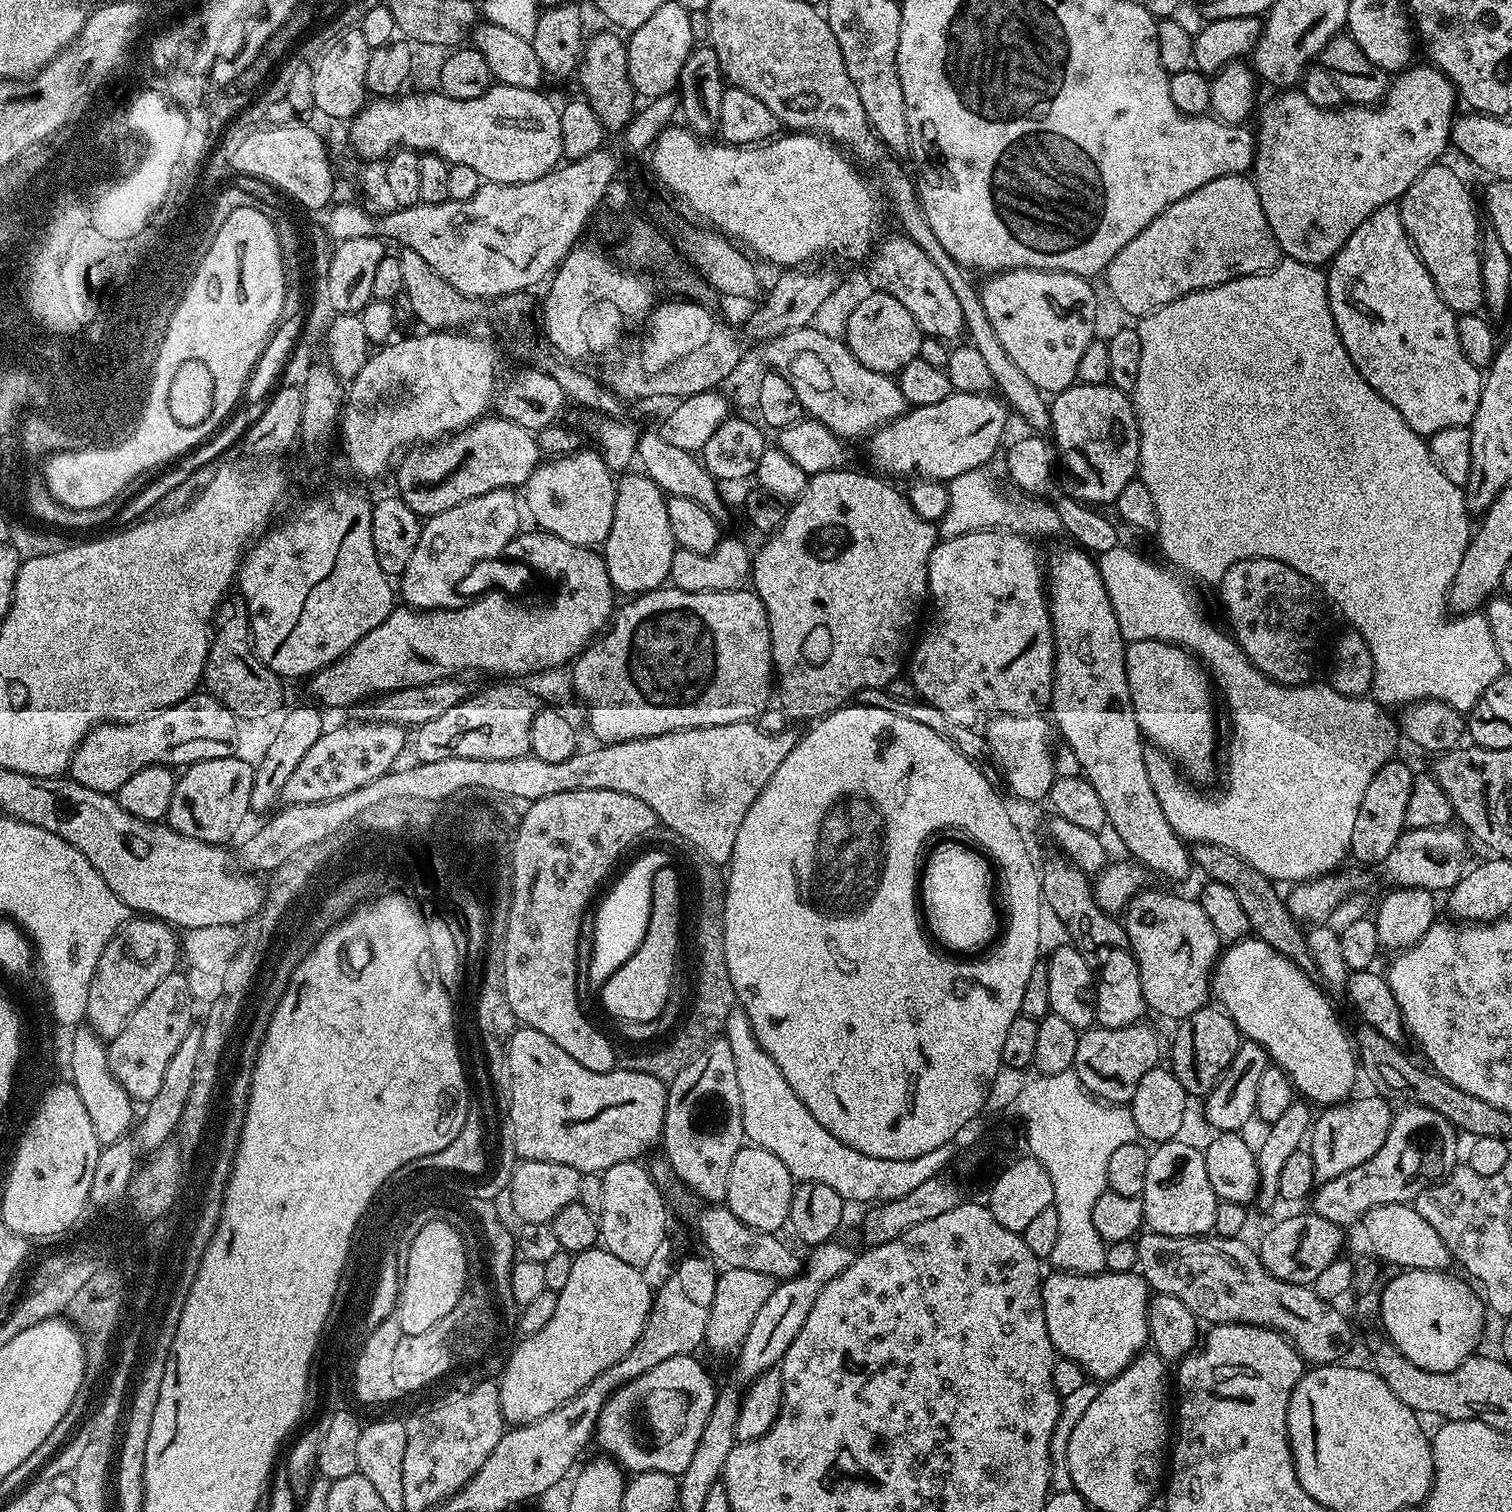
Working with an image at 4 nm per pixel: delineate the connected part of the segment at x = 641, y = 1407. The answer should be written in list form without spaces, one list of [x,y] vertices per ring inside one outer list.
[[[692,1354],[666,1358],[666,1362],[658,1362],[654,1370],[617,1388],[604,1403],[596,1423],[594,1444],[600,1447],[599,1451],[607,1454],[629,1473],[661,1472],[679,1478],[686,1466],[690,1466],[690,1457],[698,1447],[698,1438],[702,1438],[702,1426],[706,1426],[710,1410],[714,1410],[718,1391],[718,1384],[712,1381],[711,1374],[695,1360],[696,1358]]]

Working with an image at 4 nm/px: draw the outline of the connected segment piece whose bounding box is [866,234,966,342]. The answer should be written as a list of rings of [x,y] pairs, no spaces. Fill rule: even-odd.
[[[896,234],[877,243],[867,261],[866,273],[872,280],[875,291],[885,292],[898,299],[907,310],[910,310],[911,317],[925,337],[935,338],[940,342],[956,342],[965,335],[962,306],[958,306],[958,298],[954,295],[954,290],[950,290],[950,282],[946,282],[942,270],[938,270],[938,266],[930,262],[925,251],[908,236]]]

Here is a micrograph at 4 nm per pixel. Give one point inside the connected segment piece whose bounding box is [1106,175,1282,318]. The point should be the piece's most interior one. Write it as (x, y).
(1217, 233)

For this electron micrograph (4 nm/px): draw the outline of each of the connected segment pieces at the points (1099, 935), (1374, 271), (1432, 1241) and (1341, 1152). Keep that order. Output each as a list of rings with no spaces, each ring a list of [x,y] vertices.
[[[1067,858],[1059,859],[1048,860],[1045,864],[1043,861],[1040,873],[1042,900],[1047,911],[1049,908],[1064,923],[1065,930],[1072,935],[1071,943],[1089,953],[1103,953],[1110,948],[1128,948],[1128,935],[1123,923],[1113,913],[1103,912],[1096,905],[1096,893],[1089,873],[1082,871]]]
[[[1387,204],[1374,210],[1374,214],[1370,214],[1370,218],[1366,218],[1366,222],[1362,222],[1362,226],[1358,226],[1358,230],[1354,230],[1354,234],[1350,234],[1350,238],[1346,238],[1342,250],[1338,250],[1338,254],[1327,265],[1326,275],[1328,277],[1328,301],[1330,310],[1334,314],[1336,329],[1364,381],[1382,398],[1386,398],[1386,402],[1390,402],[1390,406],[1394,406],[1394,410],[1398,410],[1398,414],[1402,414],[1402,418],[1419,436],[1431,438],[1438,430],[1471,425],[1474,414],[1478,410],[1478,398],[1484,385],[1482,372],[1470,362],[1466,362],[1466,354],[1462,354],[1462,346],[1458,346],[1457,313],[1449,310],[1442,302],[1426,266],[1418,258],[1406,230],[1402,226],[1399,207],[1396,204]]]
[[[1411,1203],[1379,1204],[1365,1213],[1362,1227],[1372,1243],[1377,1257],[1384,1263],[1395,1266],[1400,1270],[1409,1268],[1425,1268],[1427,1272],[1444,1270],[1449,1267],[1450,1253],[1446,1242],[1438,1238],[1438,1230],[1418,1214]]]
[[[1357,1095],[1355,1098],[1349,1098],[1341,1103],[1325,1107],[1321,1111],[1324,1113],[1321,1116],[1319,1113],[1313,1119],[1310,1135],[1306,1140],[1306,1150],[1314,1162],[1314,1178],[1317,1185],[1338,1178],[1338,1174],[1342,1174],[1346,1170],[1354,1170],[1354,1166],[1362,1166],[1362,1162],[1374,1158],[1374,1154],[1378,1154],[1378,1150],[1382,1150],[1382,1142],[1386,1142],[1386,1134],[1390,1134],[1394,1108],[1393,1105],[1387,1104],[1389,1101],[1383,1095],[1372,1095],[1376,1096],[1358,1097],[1359,1095]]]

